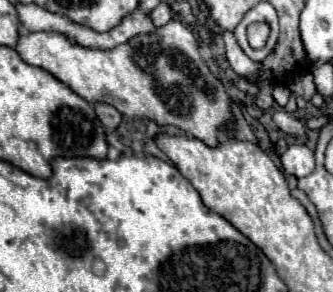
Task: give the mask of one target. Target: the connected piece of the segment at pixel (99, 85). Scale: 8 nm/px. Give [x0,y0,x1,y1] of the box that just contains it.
[16,21,230,145]

